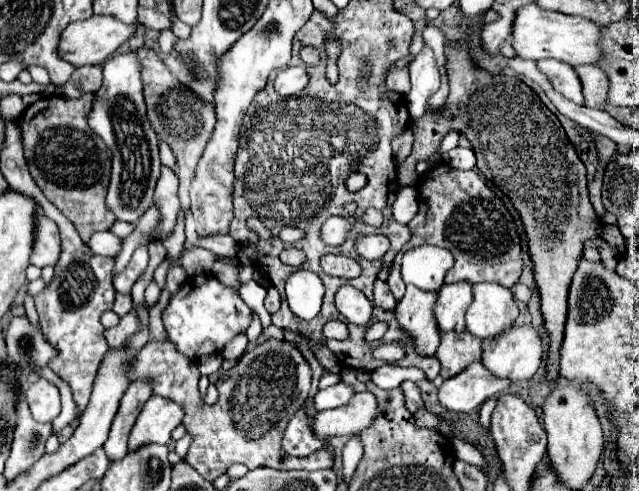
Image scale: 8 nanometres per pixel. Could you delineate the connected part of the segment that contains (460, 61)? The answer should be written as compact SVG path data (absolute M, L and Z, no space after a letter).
M459 43L449 45L445 55L451 95L441 113L425 113L417 121L413 151L407 161L399 165L399 183L411 185L415 181L417 161L435 157L447 131L455 129L467 135L477 155L477 169L511 199L523 221L541 313L551 339L545 377L547 381L557 381L569 285L583 253L583 241L599 237L603 229L601 219L589 201L585 165L569 143L559 119L541 103L531 87L515 77L491 75L475 67L467 49Z

